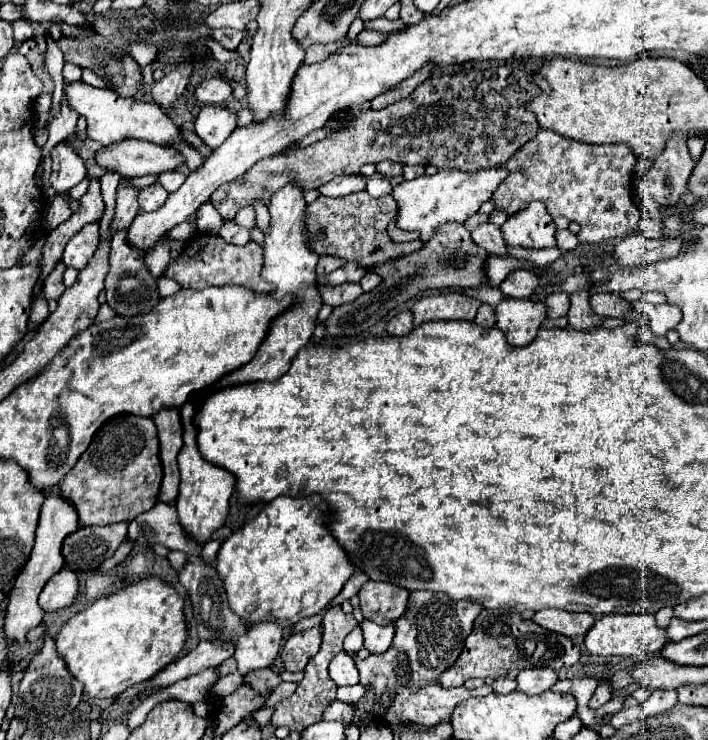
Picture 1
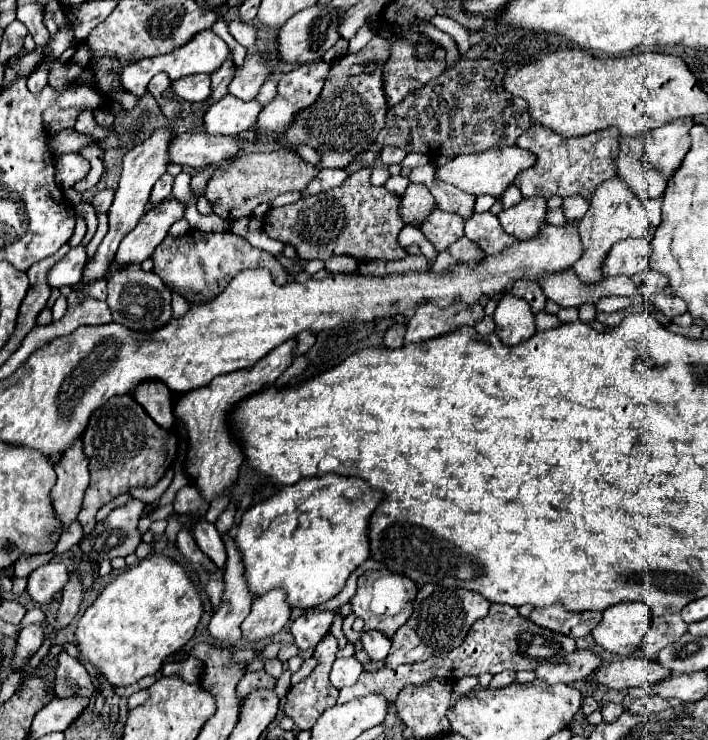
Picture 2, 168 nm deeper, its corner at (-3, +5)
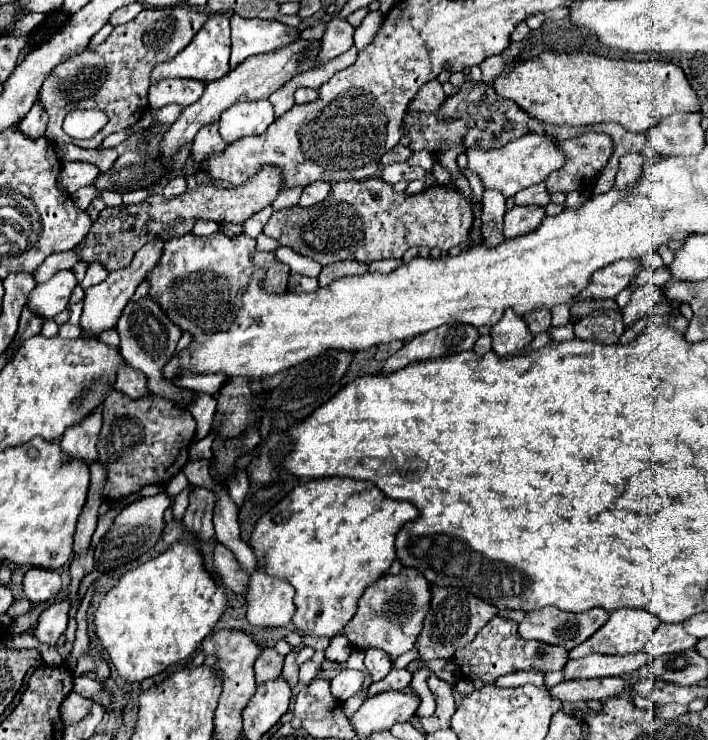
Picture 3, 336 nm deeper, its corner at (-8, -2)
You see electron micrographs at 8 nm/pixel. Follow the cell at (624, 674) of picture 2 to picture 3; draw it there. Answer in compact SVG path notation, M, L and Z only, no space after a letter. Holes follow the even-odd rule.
M591 678L591 680L563 680L551 686L551 696L563 702L583 702L583 700L607 700L617 696L627 682L623 678Z

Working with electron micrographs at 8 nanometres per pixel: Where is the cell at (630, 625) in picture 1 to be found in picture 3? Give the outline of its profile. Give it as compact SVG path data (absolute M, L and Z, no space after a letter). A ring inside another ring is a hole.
M615 610L609 614L605 626L601 626L589 640L575 646L567 658L583 658L587 654L633 654L647 646L659 620L647 610Z

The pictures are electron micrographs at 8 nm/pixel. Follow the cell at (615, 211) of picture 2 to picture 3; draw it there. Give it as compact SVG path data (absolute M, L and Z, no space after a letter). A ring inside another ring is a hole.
M627 152L619 158L619 172L615 180L615 188L625 190L627 186L633 186L637 178L643 174L643 156L639 152Z

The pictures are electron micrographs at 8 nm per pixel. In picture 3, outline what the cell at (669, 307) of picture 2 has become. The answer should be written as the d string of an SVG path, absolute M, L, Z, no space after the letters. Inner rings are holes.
M653 284L639 286L631 292L629 304L621 310L625 326L633 326L639 318L643 316L678 314L679 311L673 309L667 298L663 298L663 292L657 290Z

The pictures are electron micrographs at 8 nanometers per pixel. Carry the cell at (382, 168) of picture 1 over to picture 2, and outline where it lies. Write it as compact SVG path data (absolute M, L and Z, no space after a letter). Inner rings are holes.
M384 147L382 155L380 155L380 161L388 167L392 163L402 163L404 157L406 157L406 153L402 149L398 149L398 147Z

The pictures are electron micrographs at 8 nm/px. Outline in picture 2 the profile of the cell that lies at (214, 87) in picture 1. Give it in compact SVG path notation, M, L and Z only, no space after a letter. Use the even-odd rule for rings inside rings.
M190 75L178 81L172 81L174 95L182 101L190 103L204 103L212 95L210 75Z

